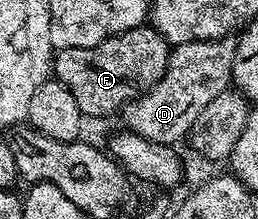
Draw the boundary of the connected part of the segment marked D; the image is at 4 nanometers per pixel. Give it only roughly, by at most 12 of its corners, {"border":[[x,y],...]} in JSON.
{"border":[[237,38],[178,42],[124,129],[177,144],[230,89]]}

